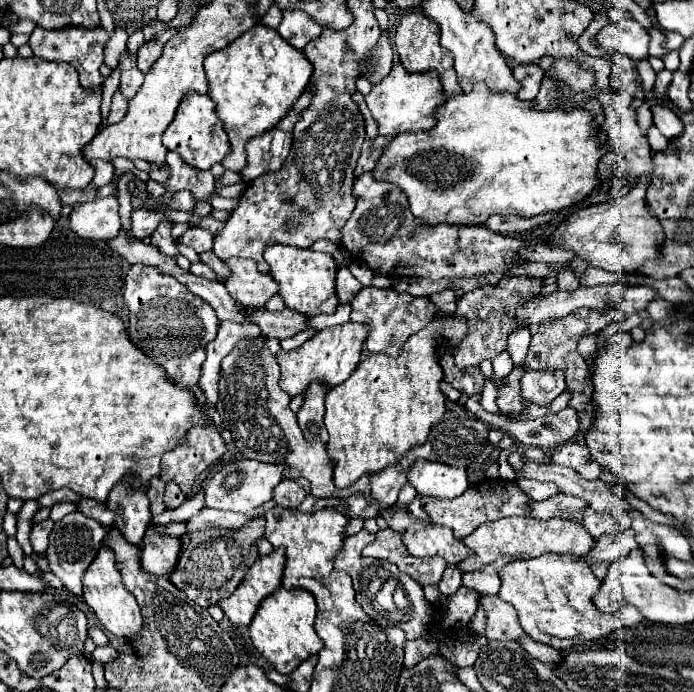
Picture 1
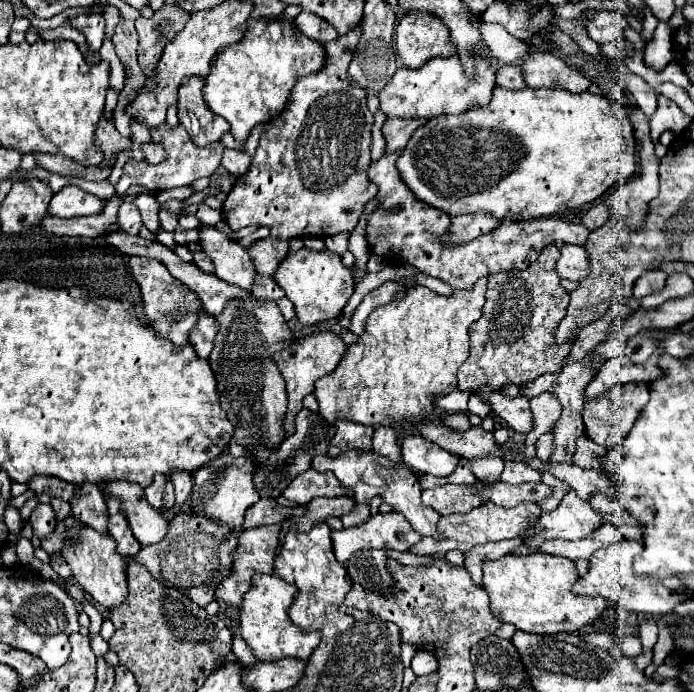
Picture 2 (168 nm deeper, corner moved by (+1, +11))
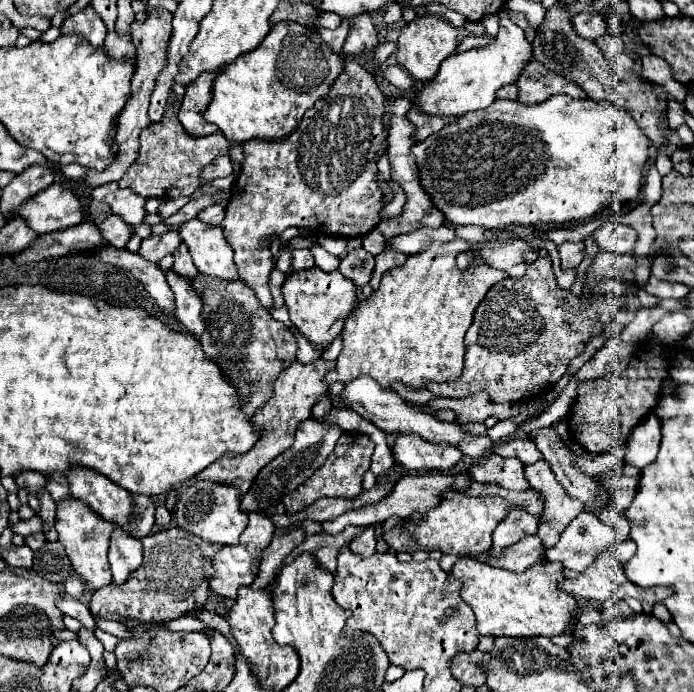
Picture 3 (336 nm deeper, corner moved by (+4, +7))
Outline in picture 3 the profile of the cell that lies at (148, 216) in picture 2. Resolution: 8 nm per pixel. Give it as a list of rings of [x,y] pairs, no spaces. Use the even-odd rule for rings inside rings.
[[[117,182],[93,188],[91,198],[99,200],[99,202],[107,202],[111,206],[113,214],[119,214],[131,226],[137,226],[137,224],[143,222],[145,198],[137,196],[129,188],[119,188]]]

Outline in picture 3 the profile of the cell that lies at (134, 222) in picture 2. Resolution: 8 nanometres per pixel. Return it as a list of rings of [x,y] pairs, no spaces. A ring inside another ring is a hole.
[[[111,214],[101,226],[101,236],[105,236],[105,242],[115,248],[125,248],[131,238],[131,226],[121,220],[121,216]]]

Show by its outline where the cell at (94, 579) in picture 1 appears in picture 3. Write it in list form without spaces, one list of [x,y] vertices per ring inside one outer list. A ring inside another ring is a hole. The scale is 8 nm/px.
[[[69,496],[69,500],[61,500],[57,504],[57,518],[55,518],[55,530],[59,534],[59,542],[65,546],[67,556],[73,564],[73,570],[85,580],[85,584],[91,590],[99,590],[101,586],[111,584],[111,572],[107,562],[107,550],[109,550],[109,538],[111,532],[117,528],[115,524],[107,524],[109,520],[101,520],[87,504],[81,504],[81,500]]]

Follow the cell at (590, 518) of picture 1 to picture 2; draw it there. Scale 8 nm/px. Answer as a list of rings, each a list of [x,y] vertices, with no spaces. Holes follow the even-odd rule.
[[[572,490],[564,496],[564,500],[560,500],[558,508],[544,514],[540,518],[540,526],[544,526],[542,532],[534,534],[528,544],[532,548],[532,552],[536,552],[536,548],[550,538],[560,538],[560,540],[580,540],[584,536],[588,536],[588,532],[594,532],[596,528],[600,528],[600,524],[604,524],[604,516],[600,512],[596,512],[588,502],[580,500]]]

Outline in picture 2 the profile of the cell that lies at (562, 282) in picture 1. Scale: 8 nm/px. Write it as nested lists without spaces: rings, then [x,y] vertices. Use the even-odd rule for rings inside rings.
[[[564,244],[560,248],[560,260],[558,260],[556,268],[562,278],[576,280],[576,282],[584,280],[590,270],[590,260],[588,260],[586,248],[576,246],[576,244]]]

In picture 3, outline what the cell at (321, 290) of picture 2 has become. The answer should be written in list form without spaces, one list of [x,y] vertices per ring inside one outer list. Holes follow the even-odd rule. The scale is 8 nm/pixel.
[[[317,266],[291,274],[283,284],[285,306],[289,310],[293,326],[319,350],[327,350],[331,342],[341,334],[343,320],[355,308],[355,290],[355,284],[349,278],[345,278],[339,270],[323,272]]]

